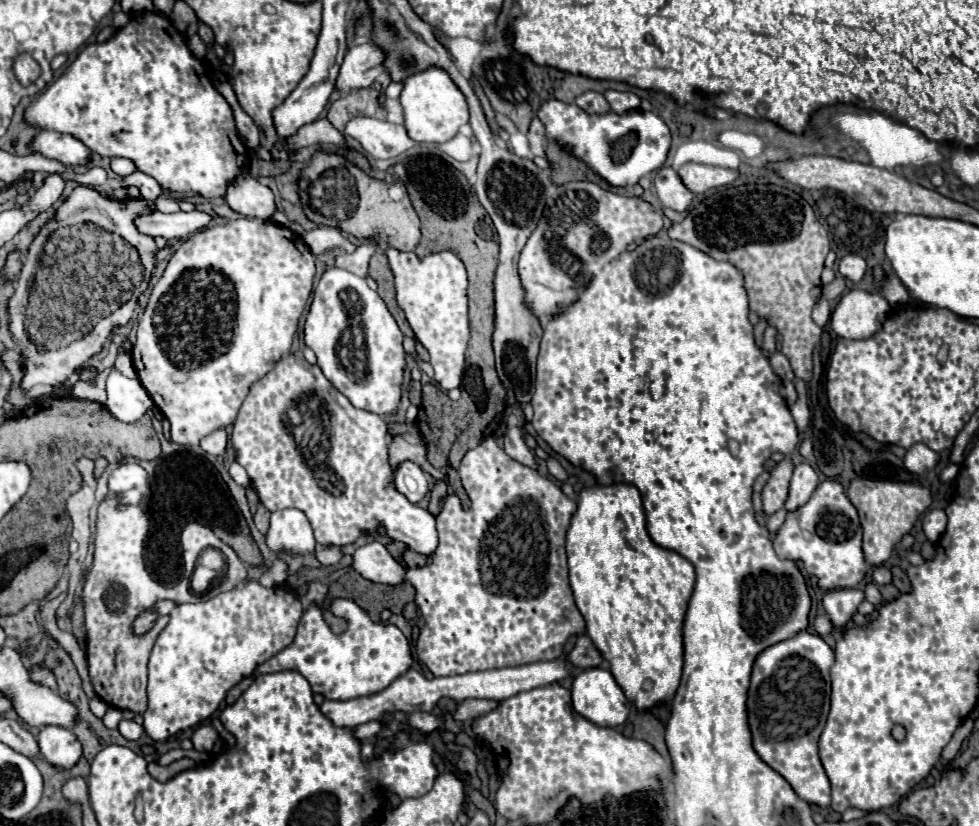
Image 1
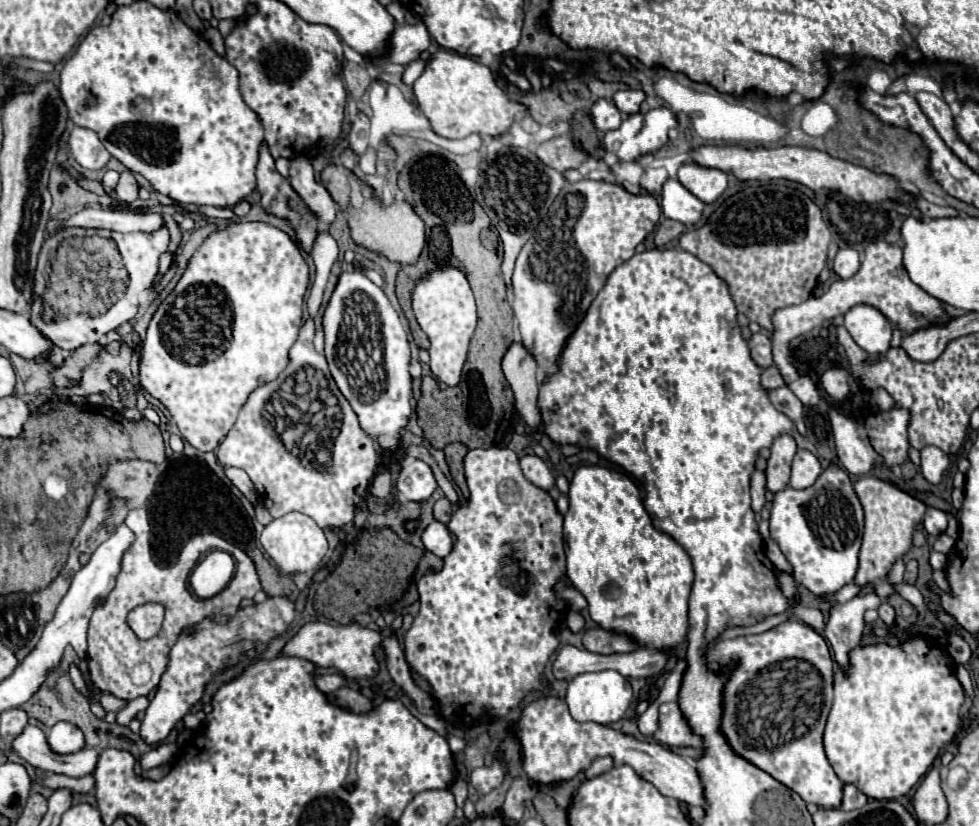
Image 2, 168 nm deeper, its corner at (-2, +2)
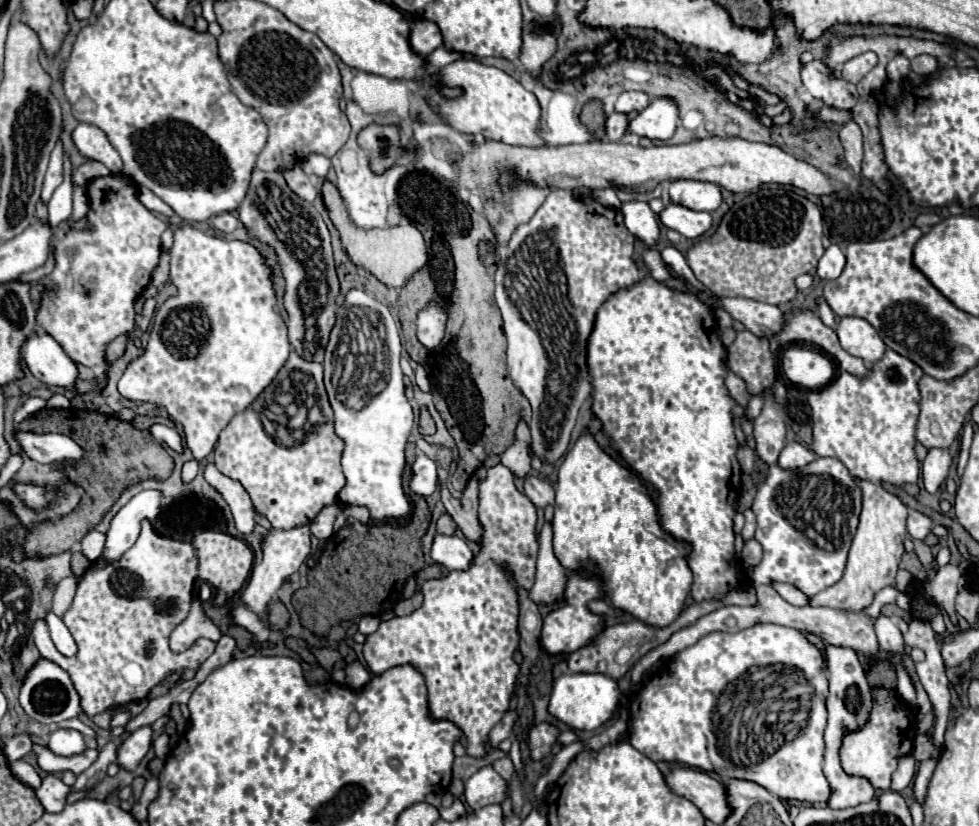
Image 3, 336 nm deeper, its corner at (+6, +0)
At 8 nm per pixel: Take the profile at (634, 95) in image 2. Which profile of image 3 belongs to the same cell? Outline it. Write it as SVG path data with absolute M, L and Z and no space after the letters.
M622 92L616 100L616 112L622 112L622 114L628 114L632 110L642 112L648 104L650 104L650 98L644 92Z

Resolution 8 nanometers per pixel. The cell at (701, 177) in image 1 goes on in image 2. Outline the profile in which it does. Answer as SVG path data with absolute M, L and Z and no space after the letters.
M682 164L678 170L678 180L686 190L690 190L704 204L712 204L728 186L728 176L722 170L702 168L698 164Z

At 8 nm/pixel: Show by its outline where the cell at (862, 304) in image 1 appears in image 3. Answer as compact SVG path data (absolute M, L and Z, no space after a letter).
M858 316L840 318L836 334L846 352L866 360L868 364L878 362L886 350L886 344L882 342L882 338L874 330L874 326Z

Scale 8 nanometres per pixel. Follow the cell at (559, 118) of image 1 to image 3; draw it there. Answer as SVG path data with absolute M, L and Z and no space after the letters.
M654 98L648 108L644 108L628 124L628 134L638 134L650 140L670 140L676 130L678 108L666 98Z

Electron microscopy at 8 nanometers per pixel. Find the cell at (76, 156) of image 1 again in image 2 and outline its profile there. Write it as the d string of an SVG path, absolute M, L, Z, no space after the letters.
M76 126L72 130L68 144L70 144L72 156L80 162L80 166L90 168L90 170L104 168L108 164L108 160L112 158L112 154L102 146L98 134L94 134L94 130L90 130L90 128Z

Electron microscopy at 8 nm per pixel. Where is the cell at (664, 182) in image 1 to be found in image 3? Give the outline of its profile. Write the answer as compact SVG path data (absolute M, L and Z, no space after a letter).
M672 200L666 202L666 206L658 214L658 218L666 228L676 230L686 238L698 238L712 226L712 218L708 212L696 212L682 204L676 204Z

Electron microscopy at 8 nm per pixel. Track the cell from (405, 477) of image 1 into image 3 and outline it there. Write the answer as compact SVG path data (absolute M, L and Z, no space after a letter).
M422 452L416 454L412 464L412 478L410 478L410 492L418 496L430 496L438 488L438 474L436 464Z

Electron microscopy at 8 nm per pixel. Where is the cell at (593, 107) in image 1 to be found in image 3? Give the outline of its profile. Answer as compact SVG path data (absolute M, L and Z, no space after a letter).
M618 112L606 114L606 136L608 136L608 140L612 140L612 142L620 140L626 134L626 124L628 124L626 114L618 114Z

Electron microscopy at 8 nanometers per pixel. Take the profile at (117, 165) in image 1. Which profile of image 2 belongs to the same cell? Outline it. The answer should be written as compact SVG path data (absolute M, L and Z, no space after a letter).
M130 172L120 174L120 182L114 188L114 194L122 204L132 204L134 200L138 200L138 182Z

